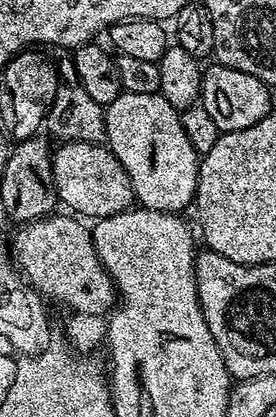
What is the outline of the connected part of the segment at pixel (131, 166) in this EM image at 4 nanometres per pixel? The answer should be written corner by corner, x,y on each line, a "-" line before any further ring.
121,91
120,96
114,98
105,107
106,118
106,146
122,162
126,174
132,183
136,195
135,203
141,208
149,208
155,212
183,213
184,207
191,205
196,198
196,183
200,173
201,157
190,146
190,138
186,138
186,130
182,130
180,112
159,92
154,94
130,94

